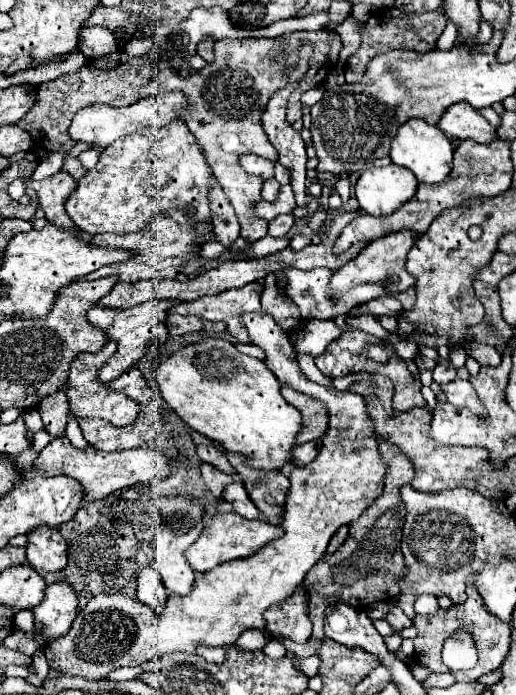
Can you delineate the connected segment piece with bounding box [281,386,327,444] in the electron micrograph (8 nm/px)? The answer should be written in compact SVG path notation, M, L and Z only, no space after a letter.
M283 386L281 394L289 404L299 408L299 412L303 416L303 426L301 426L297 444L305 444L309 440L319 440L323 436L323 432L327 432L327 408L323 408L323 402L315 400L311 396L305 396L305 394L293 390L291 386Z

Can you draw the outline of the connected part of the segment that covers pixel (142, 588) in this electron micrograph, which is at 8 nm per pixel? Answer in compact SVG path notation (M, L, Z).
M147 564L137 572L137 598L145 604L149 604L159 616L163 614L163 608L167 604L167 590L161 582L159 572Z

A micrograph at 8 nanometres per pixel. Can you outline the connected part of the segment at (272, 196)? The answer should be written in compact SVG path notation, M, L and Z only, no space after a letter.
M274 178L266 180L261 191L262 199L270 203L275 202L279 188L280 184Z

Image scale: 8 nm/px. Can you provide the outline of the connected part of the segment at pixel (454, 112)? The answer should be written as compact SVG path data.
M459 102L451 108L447 108L447 112L443 114L443 118L437 124L445 134L451 134L459 140L471 138L475 142L481 144L489 144L493 142L495 136L495 126L491 124L475 110L471 108L471 104L467 102Z

